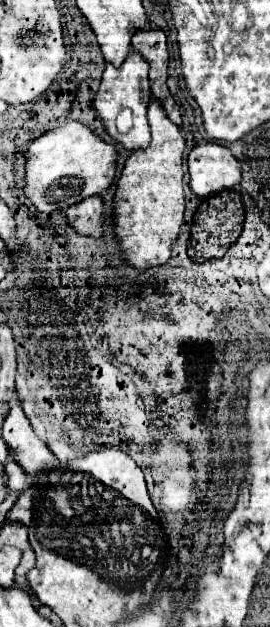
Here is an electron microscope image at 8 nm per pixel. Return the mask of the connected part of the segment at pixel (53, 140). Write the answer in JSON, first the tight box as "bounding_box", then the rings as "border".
{"bounding_box":[25,121,117,213],"border":[[[69,121],[37,137],[27,153],[25,195],[41,213],[65,211],[89,195],[103,193],[115,179],[117,151],[81,121]]]}

